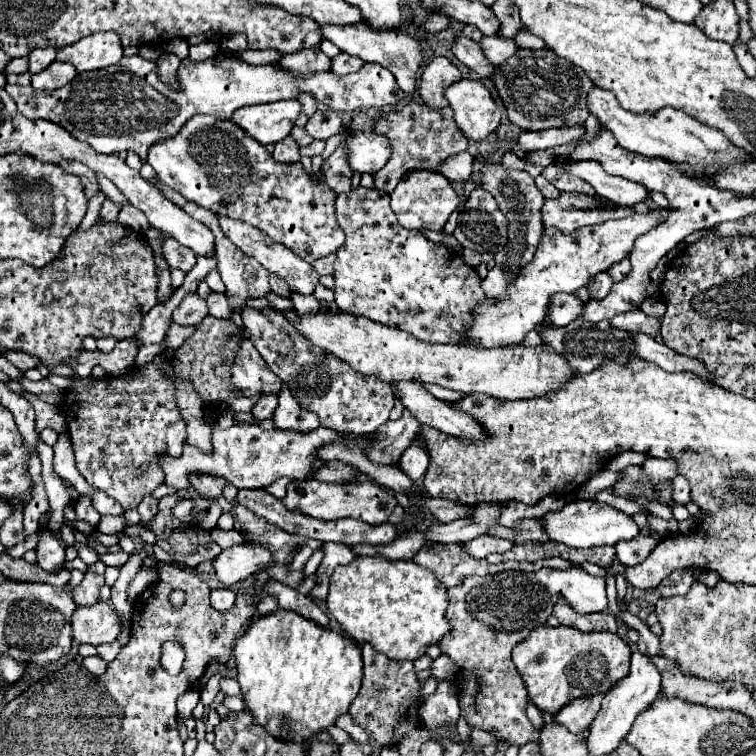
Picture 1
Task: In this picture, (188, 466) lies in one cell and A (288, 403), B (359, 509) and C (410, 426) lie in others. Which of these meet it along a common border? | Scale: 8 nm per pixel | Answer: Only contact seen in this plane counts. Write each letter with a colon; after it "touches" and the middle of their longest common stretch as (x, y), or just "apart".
A: touches (296, 430)
B: touches (303, 480)
C: touches (372, 444)

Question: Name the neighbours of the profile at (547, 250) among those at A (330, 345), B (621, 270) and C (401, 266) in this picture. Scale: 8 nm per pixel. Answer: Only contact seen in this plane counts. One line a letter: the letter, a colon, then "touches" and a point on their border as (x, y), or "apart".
A: touches (494, 347)
B: touches (617, 262)
C: touches (473, 316)

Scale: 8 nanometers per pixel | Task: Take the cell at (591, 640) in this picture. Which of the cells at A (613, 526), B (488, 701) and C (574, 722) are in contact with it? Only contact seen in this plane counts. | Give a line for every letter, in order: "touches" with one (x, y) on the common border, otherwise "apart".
A: apart
B: touches (515, 665)
C: touches (577, 698)

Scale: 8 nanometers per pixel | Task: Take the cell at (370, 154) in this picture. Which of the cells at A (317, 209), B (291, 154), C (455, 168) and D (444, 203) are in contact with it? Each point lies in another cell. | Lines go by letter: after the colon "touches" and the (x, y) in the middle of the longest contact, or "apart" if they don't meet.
A: apart
B: apart
C: apart
D: apart

